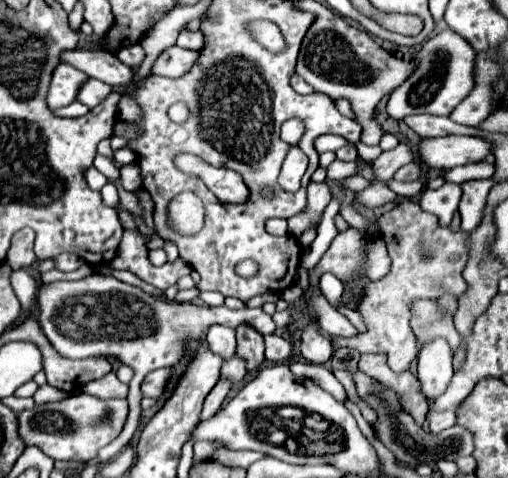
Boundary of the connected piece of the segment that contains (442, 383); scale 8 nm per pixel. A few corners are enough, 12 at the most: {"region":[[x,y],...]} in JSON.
{"region":[[445,340],[423,344],[417,378],[429,406],[453,376]]}

